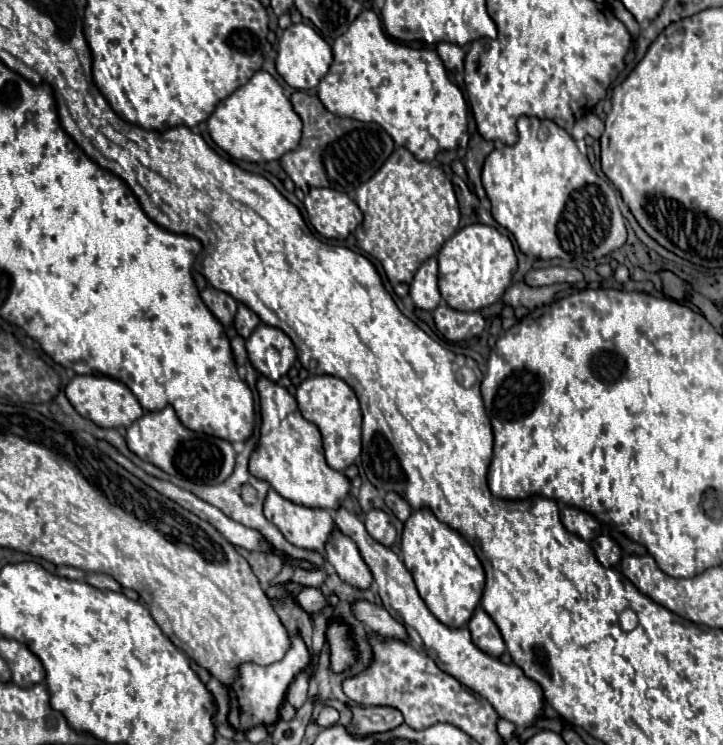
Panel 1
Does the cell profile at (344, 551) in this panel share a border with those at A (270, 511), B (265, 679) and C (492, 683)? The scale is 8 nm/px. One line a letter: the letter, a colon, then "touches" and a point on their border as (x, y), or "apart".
A: touches (327, 541)
B: apart
C: touches (359, 554)

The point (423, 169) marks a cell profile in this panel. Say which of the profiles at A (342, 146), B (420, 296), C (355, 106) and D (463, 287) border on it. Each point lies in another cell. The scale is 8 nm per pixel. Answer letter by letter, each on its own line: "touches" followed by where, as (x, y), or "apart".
A: touches (374, 174)
B: touches (420, 266)
C: touches (413, 155)
D: touches (446, 240)

